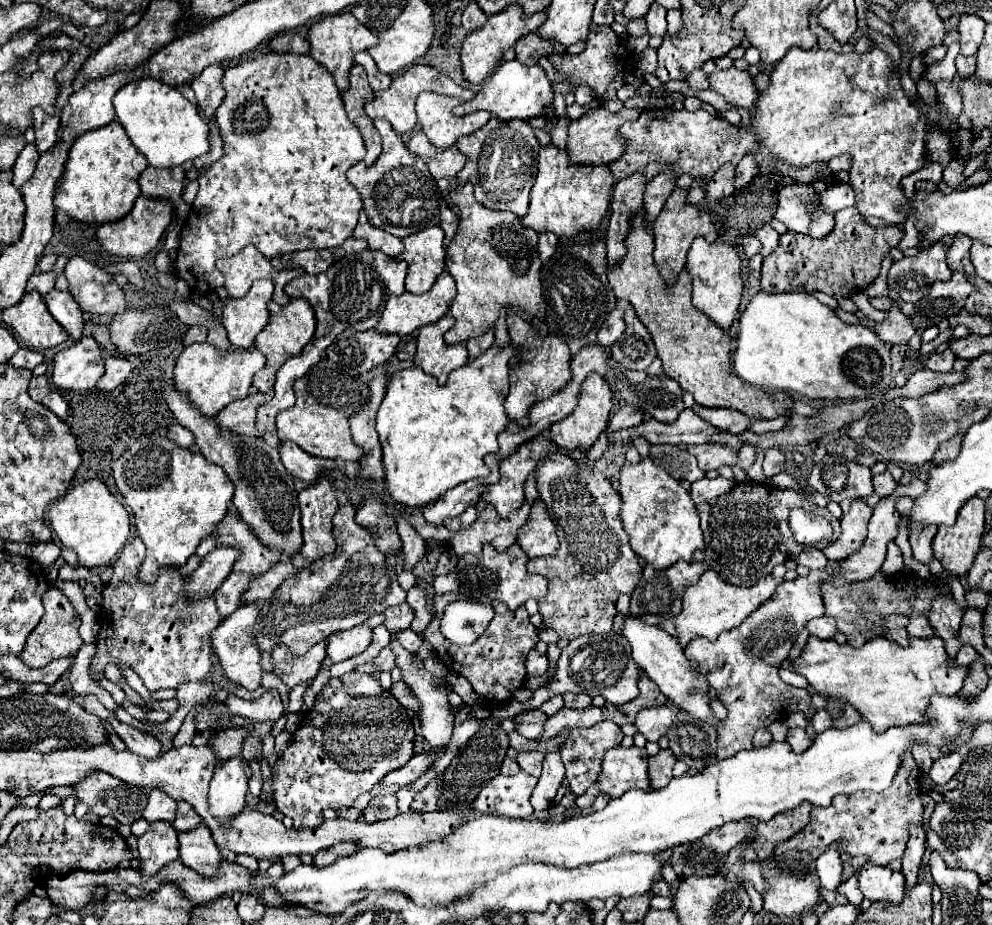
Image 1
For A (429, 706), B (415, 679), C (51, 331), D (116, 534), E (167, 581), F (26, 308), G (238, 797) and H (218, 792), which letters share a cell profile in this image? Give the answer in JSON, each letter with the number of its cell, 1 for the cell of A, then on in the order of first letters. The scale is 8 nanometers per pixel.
{"A":1,"B":1,"C":2,"D":3,"E":4,"F":2,"G":5,"H":5}

